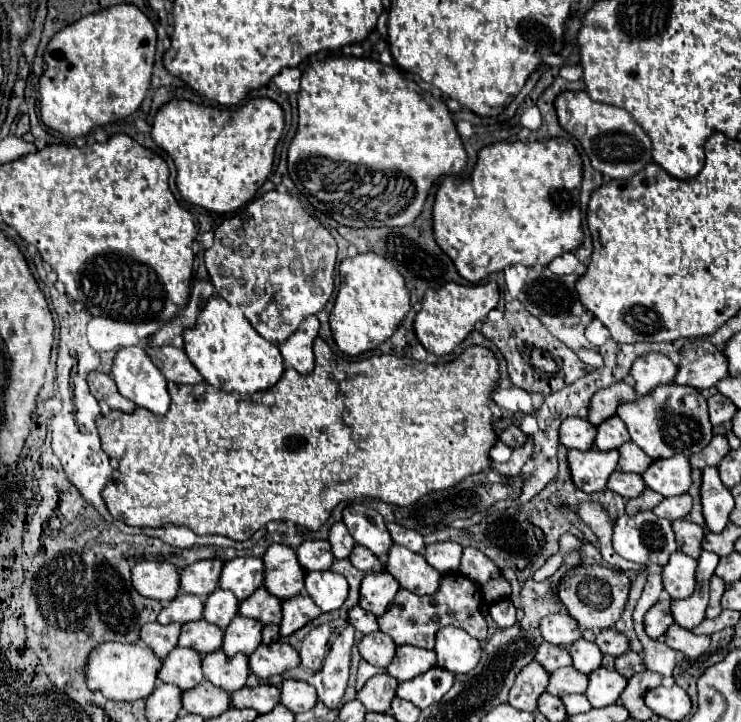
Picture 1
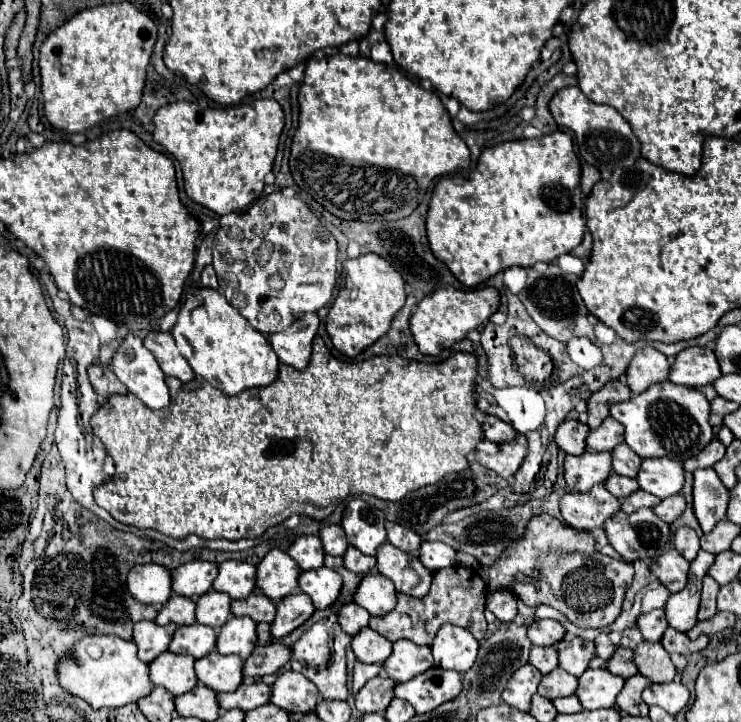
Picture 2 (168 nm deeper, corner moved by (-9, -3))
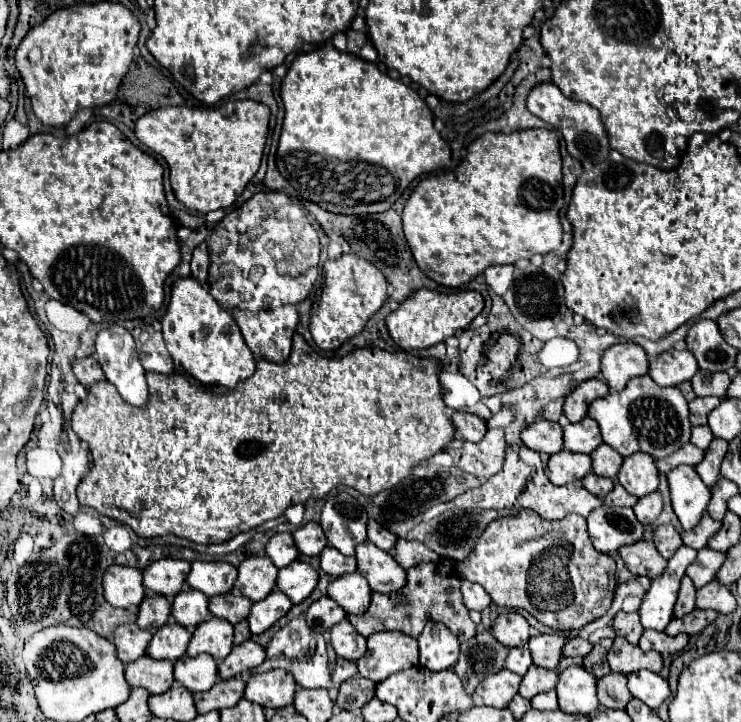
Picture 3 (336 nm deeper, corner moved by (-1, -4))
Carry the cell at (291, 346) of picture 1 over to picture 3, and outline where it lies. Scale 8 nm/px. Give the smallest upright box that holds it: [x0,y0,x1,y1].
[228,304,298,364]

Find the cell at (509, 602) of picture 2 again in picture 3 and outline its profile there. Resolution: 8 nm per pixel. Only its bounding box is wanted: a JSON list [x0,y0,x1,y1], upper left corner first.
[460,580,490,610]

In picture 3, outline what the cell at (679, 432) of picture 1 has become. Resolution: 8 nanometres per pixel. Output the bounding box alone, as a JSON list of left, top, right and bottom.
[588,374,690,458]

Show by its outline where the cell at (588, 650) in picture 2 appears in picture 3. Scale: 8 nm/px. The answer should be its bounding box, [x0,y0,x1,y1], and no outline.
[528,634,564,670]

